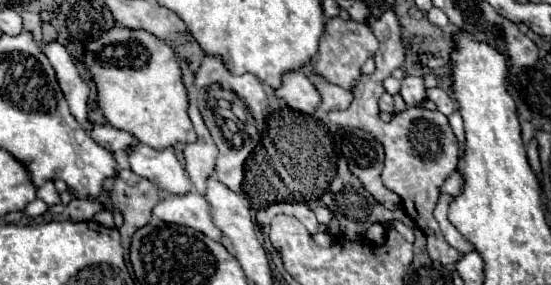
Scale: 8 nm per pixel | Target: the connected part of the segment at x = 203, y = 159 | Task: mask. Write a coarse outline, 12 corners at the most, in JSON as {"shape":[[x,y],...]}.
{"shape":[[194,97],[190,119],[198,141],[184,147],[186,171],[200,195],[216,171],[216,145]]}

